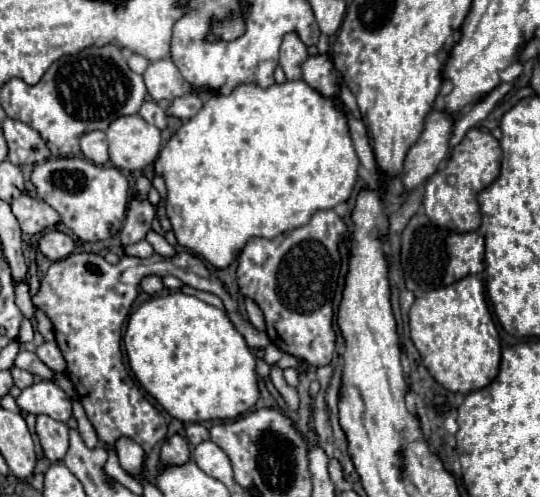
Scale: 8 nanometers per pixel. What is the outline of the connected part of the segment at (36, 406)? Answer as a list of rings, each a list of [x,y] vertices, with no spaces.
[[[42,380],[42,382],[32,384],[30,388],[22,390],[22,394],[16,398],[16,404],[24,412],[30,412],[36,416],[46,414],[60,422],[68,422],[72,416],[72,398],[66,396],[50,380]]]

